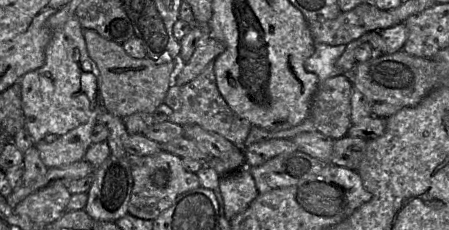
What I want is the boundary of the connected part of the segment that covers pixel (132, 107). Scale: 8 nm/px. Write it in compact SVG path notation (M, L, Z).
M83 29L83 34L88 54L99 70L98 86L102 97L102 106L108 112L123 119L137 112L152 114L160 104L164 103L166 93L173 84L174 76L179 69L179 60L157 62L148 57L134 58L124 50L122 44L107 40L92 29Z

